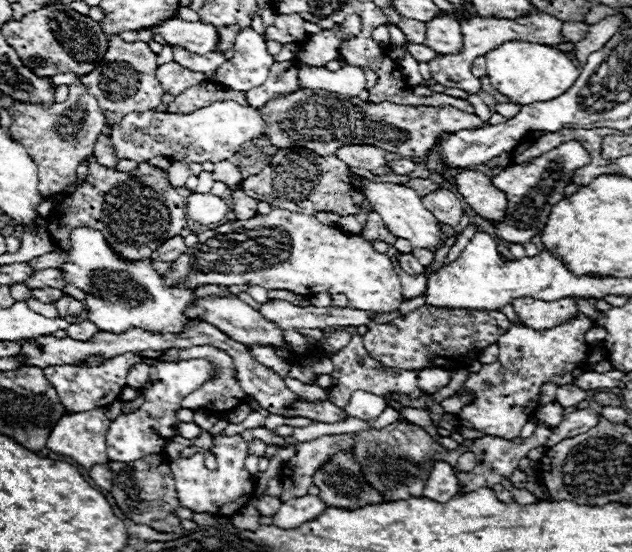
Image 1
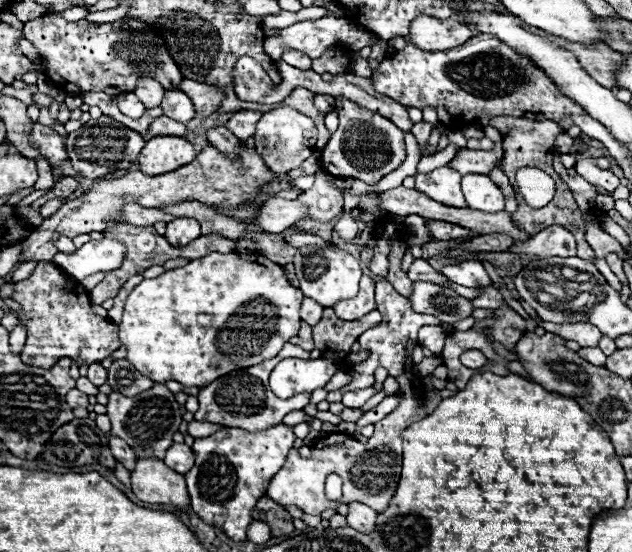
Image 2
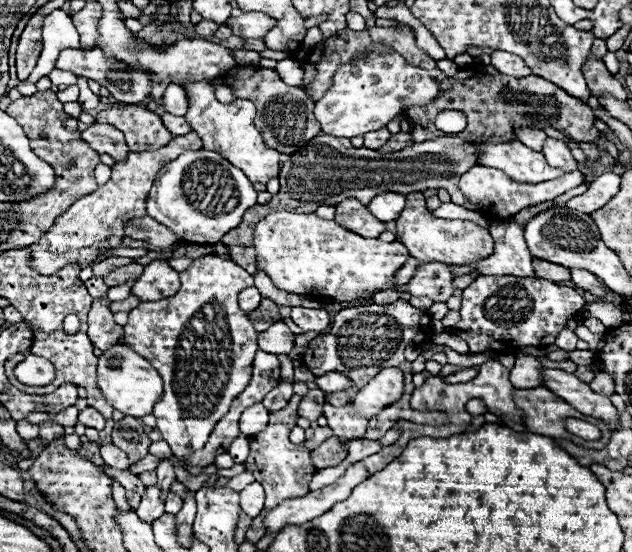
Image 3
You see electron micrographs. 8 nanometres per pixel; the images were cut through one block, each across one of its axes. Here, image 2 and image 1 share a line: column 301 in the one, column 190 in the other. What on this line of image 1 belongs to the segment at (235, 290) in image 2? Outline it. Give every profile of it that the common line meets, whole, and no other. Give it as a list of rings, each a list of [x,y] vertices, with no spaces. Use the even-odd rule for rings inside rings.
[[[80,226],[80,228],[72,230],[72,234],[70,234],[70,250],[60,248],[58,244],[52,244],[52,250],[64,252],[68,256],[68,260],[58,270],[64,272],[64,280],[68,280],[68,284],[76,286],[78,290],[82,290],[88,296],[88,302],[84,304],[84,308],[88,310],[88,320],[92,324],[96,324],[100,328],[100,332],[126,332],[128,328],[144,328],[146,332],[152,332],[152,334],[180,334],[184,330],[184,326],[190,322],[190,318],[186,318],[184,312],[198,296],[188,290],[168,288],[164,284],[162,274],[158,270],[154,270],[150,258],[138,260],[138,262],[124,260],[120,254],[116,254],[112,250],[112,246],[106,244],[104,236],[98,230]]]

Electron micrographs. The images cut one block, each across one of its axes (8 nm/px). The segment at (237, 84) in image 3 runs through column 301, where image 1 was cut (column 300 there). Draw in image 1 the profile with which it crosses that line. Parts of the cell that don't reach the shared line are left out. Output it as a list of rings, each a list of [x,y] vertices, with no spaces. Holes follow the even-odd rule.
[[[300,88],[284,98],[272,98],[260,108],[260,112],[264,112],[264,120],[268,120],[268,124],[264,124],[264,136],[270,140],[272,146],[276,146],[276,148],[308,148],[310,152],[316,152],[320,156],[334,154],[336,148],[342,148],[344,144],[376,144],[378,148],[384,148],[386,152],[396,152],[406,158],[422,158],[434,146],[438,134],[484,126],[484,122],[476,114],[468,114],[468,112],[452,108],[452,106],[444,106],[444,108],[400,106],[400,104],[392,104],[392,102],[372,104],[372,102],[360,100],[358,96],[342,96],[336,92],[310,90],[310,88]]]

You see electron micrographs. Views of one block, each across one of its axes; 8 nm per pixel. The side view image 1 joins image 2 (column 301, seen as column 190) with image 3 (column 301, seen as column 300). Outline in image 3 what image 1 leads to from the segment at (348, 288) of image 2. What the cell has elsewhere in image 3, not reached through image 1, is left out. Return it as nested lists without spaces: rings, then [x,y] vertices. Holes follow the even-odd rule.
[[[274,212],[258,222],[254,230],[254,246],[258,252],[258,270],[264,270],[272,282],[286,292],[302,296],[322,296],[336,302],[356,300],[356,292],[392,288],[396,270],[408,260],[408,250],[402,242],[382,242],[378,238],[362,238],[336,224],[334,220],[318,218],[316,214]]]

